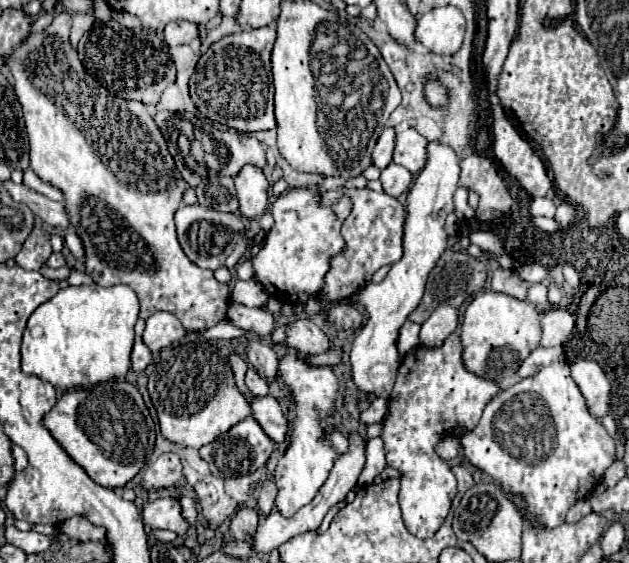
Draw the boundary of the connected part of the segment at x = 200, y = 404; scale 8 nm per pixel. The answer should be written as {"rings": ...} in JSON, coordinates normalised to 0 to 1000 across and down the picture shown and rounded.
{"rings":[[[334,604],[261,618],[245,647],[245,661],[235,668],[235,696],[251,735],[258,774],[286,792],[321,796],[401,735],[394,710],[372,682],[362,629]]]}

